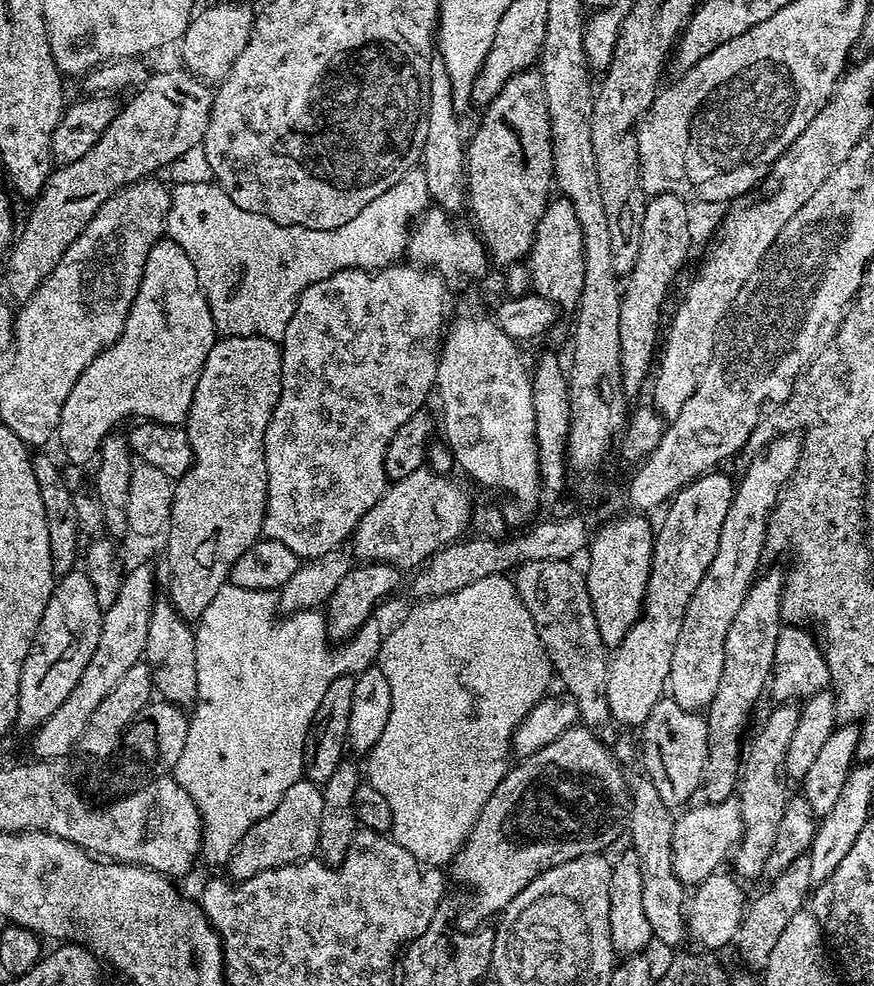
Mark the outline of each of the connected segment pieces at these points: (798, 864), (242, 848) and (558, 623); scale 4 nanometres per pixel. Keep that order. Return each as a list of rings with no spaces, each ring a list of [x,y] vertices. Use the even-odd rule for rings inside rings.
[[[807,854],[799,856],[772,881],[772,885],[761,896],[751,897],[750,903],[745,907],[744,917],[736,931],[734,949],[740,955],[740,960],[752,970],[762,970],[770,962],[770,954],[778,938],[782,938],[782,930],[786,930],[790,918],[798,914],[805,907],[814,885],[810,878],[810,858]]]
[[[307,778],[294,782],[294,786],[282,794],[282,802],[278,802],[278,806],[274,806],[266,818],[260,819],[250,830],[242,833],[242,842],[234,846],[234,854],[230,854],[228,859],[227,875],[239,882],[254,878],[254,874],[265,872],[268,868],[281,868],[309,859],[319,845],[319,822],[323,806],[321,789],[321,785]]]
[[[539,560],[538,562],[530,562],[526,564],[521,564],[517,567],[517,570],[514,574],[514,583],[516,586],[516,591],[519,595],[519,597],[523,600],[523,603],[525,604],[525,608],[527,608],[527,612],[529,613],[531,624],[533,626],[533,633],[535,634],[535,637],[537,638],[537,641],[540,644],[544,644],[543,649],[544,652],[548,655],[548,659],[551,662],[551,667],[553,668],[553,671],[555,672],[555,675],[558,676],[561,680],[561,682],[565,685],[565,691],[571,695],[571,697],[574,699],[574,701],[577,702],[577,708],[578,708],[578,715],[579,719],[581,720],[581,723],[588,728],[589,731],[592,732],[598,732],[600,728],[606,727],[608,724],[611,725],[612,719],[611,719],[611,712],[609,710],[609,698],[608,698],[608,648],[607,645],[605,645],[602,642],[602,636],[600,635],[598,631],[598,624],[597,619],[594,618],[594,612],[593,612],[593,604],[592,599],[589,596],[589,590],[586,586],[585,582],[585,573],[580,569],[580,571],[574,566],[575,563],[572,563],[571,561],[567,560]]]

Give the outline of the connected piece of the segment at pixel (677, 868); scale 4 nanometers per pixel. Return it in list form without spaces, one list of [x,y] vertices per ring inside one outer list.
[[[733,798],[723,800],[721,804],[710,804],[700,802],[697,808],[689,807],[685,816],[677,815],[673,826],[672,836],[672,860],[673,872],[684,886],[695,886],[709,876],[711,872],[717,871],[720,864],[729,859],[730,853],[735,849],[736,842],[740,838],[740,832],[744,829],[740,821],[740,802],[739,799]]]

